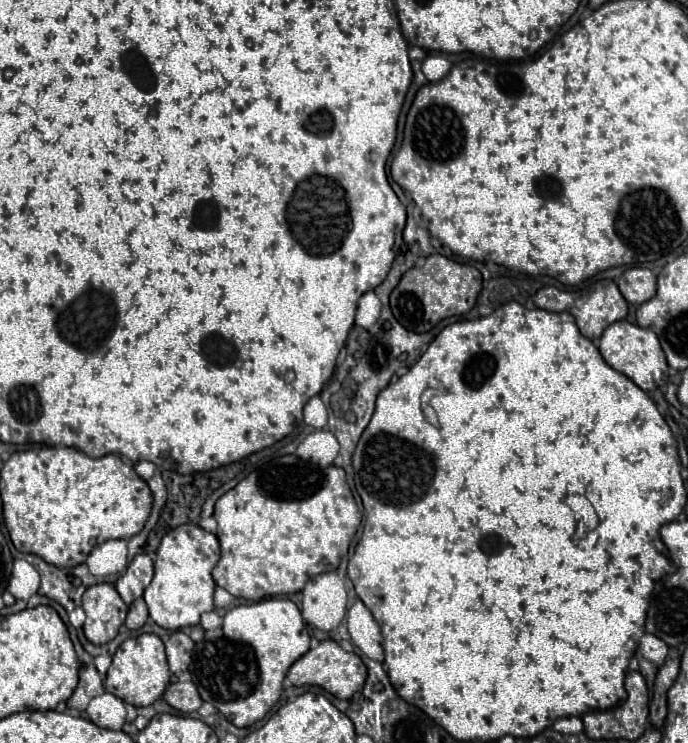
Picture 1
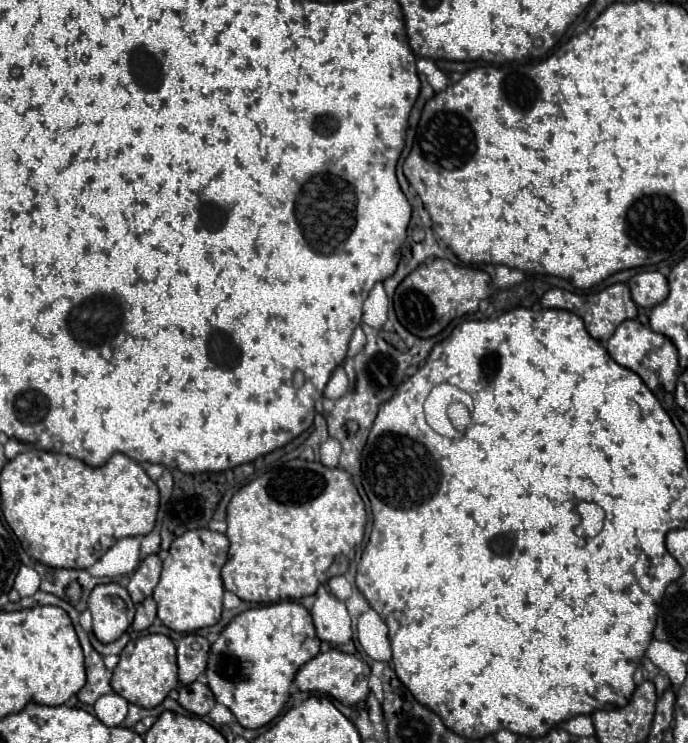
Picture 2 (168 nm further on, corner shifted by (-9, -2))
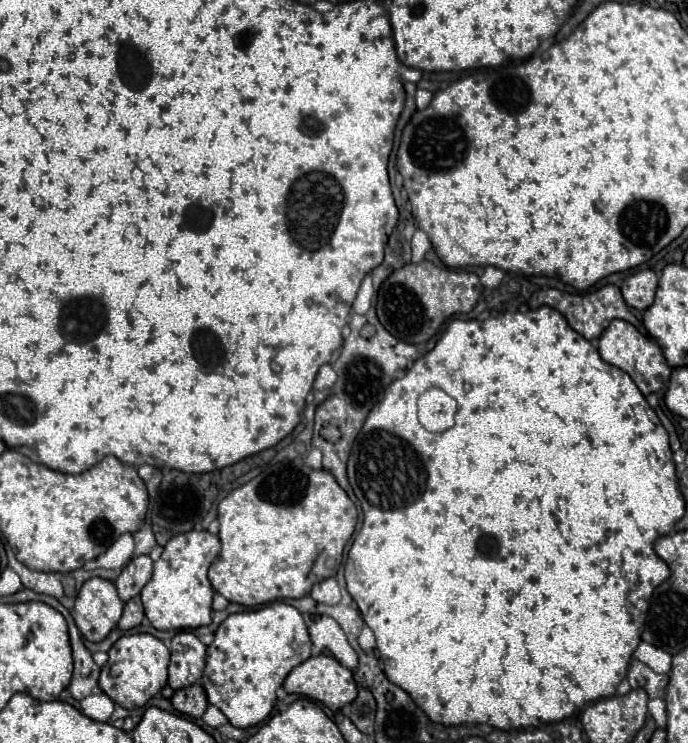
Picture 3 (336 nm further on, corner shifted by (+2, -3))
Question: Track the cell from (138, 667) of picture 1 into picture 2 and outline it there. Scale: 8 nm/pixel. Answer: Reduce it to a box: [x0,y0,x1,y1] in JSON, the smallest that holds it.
[112,634,178,708]

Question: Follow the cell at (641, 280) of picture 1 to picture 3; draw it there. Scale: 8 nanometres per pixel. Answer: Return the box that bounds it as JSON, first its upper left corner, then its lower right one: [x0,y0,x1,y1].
[621,269,657,311]

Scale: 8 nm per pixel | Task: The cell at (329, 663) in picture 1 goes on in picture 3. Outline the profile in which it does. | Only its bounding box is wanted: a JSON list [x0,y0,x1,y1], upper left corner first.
[283,655,357,711]

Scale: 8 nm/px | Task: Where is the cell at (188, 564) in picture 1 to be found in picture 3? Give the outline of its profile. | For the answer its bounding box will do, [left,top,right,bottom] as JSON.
[141,531,221,629]

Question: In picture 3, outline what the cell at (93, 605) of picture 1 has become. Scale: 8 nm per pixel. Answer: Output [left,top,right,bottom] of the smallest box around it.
[71,577,123,641]

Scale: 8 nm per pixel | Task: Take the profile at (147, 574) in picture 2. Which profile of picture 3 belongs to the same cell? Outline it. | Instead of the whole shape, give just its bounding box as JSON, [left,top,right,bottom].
[115,555,153,601]

